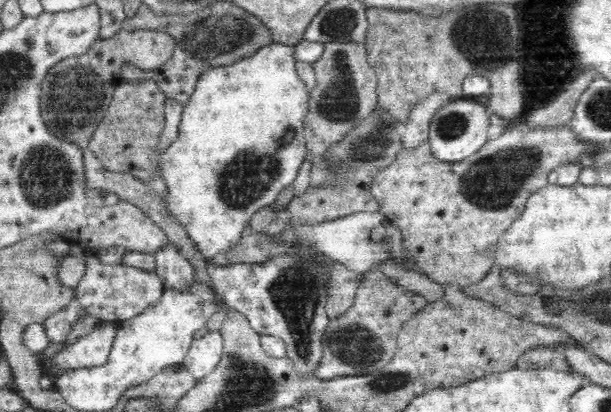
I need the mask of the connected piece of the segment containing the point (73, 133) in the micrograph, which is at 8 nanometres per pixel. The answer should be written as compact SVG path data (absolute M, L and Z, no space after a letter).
M122 31L112 39L99 39L91 45L86 55L63 59L53 67L41 83L41 116L58 139L88 147L99 122L105 117L111 103L114 89L122 80L122 66L126 63L142 71L158 71L175 49L175 41L161 31Z

